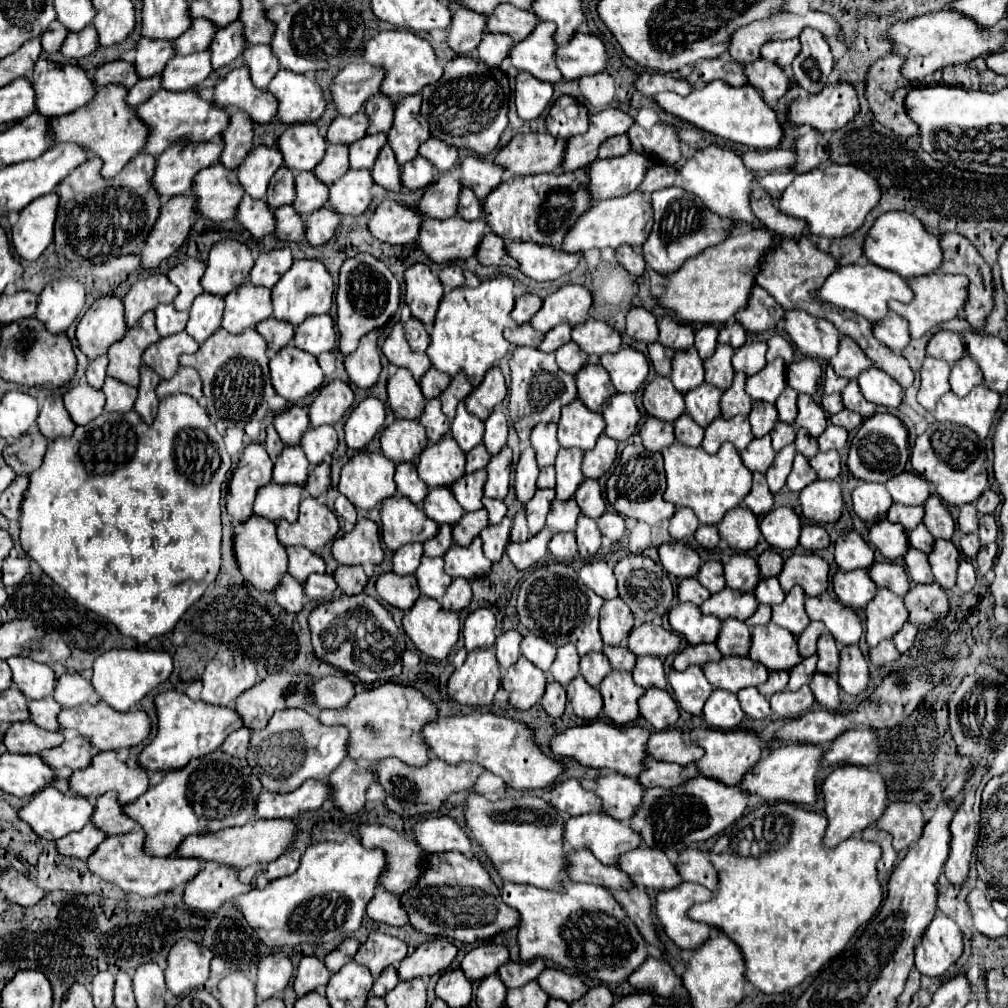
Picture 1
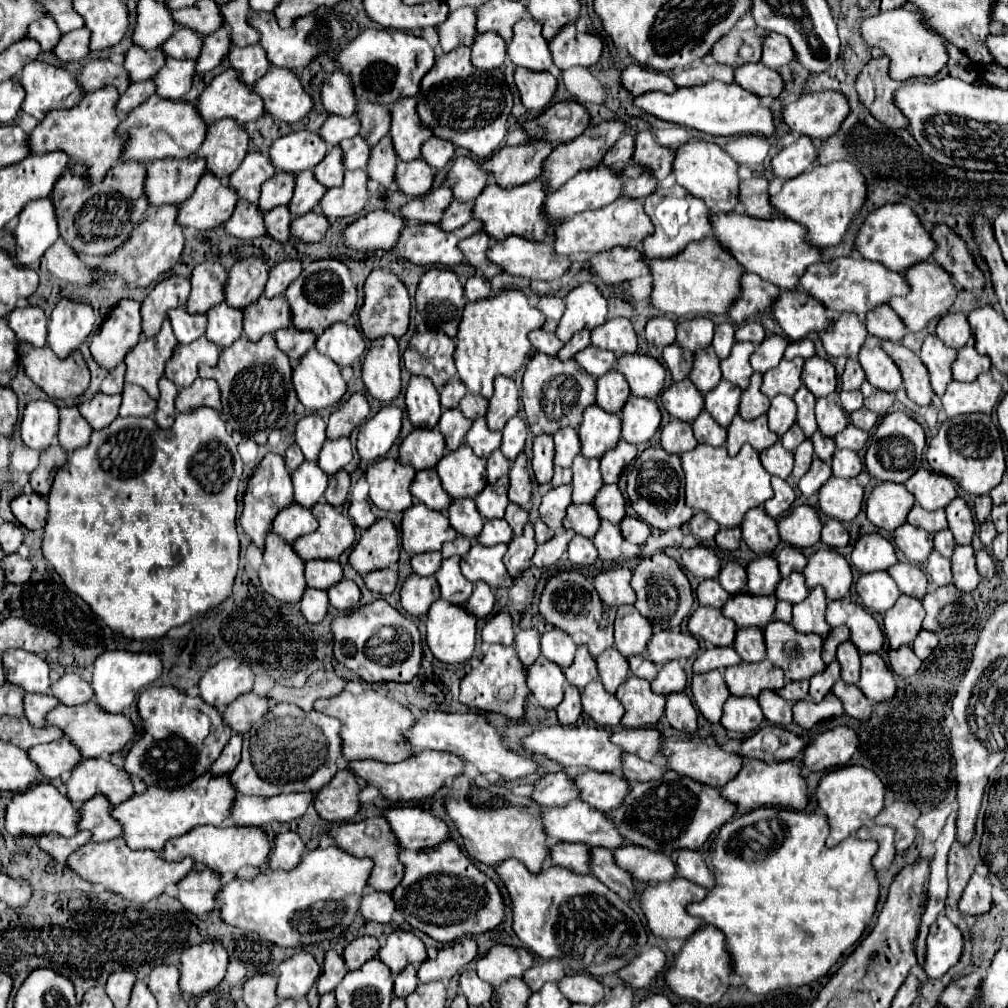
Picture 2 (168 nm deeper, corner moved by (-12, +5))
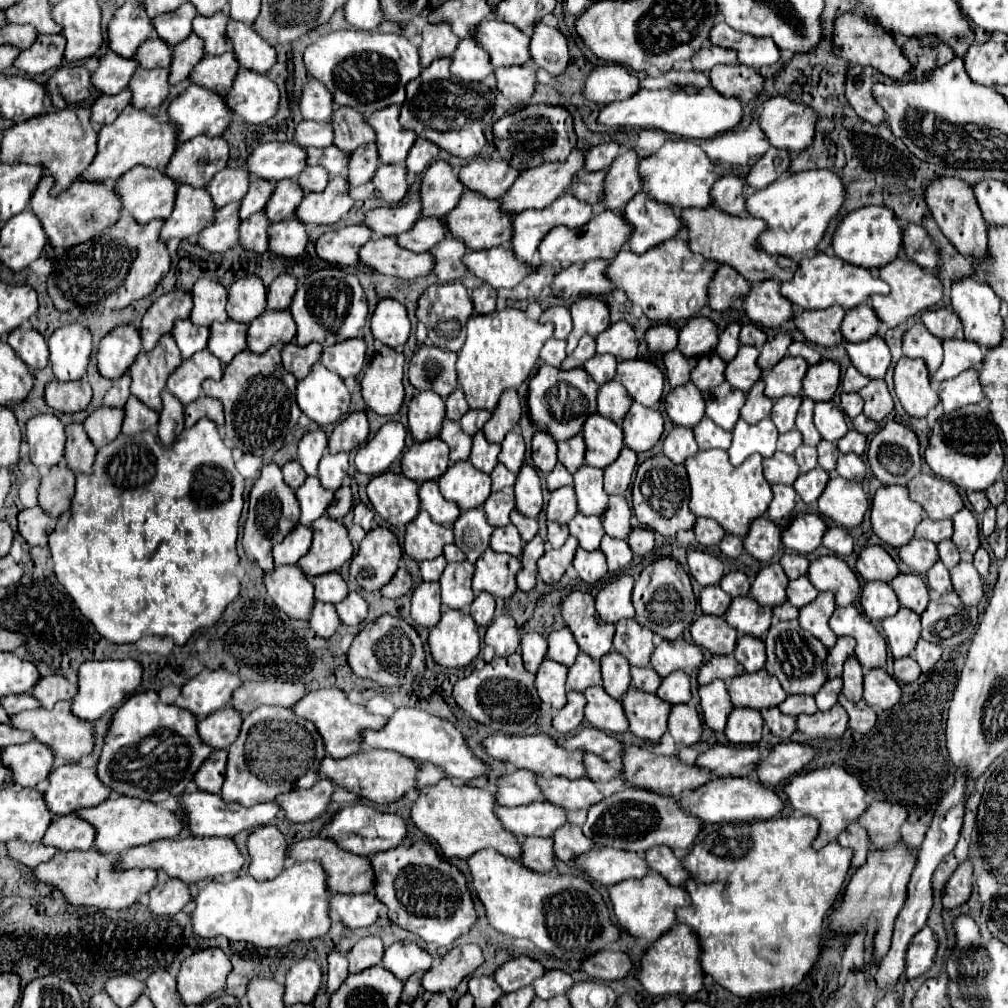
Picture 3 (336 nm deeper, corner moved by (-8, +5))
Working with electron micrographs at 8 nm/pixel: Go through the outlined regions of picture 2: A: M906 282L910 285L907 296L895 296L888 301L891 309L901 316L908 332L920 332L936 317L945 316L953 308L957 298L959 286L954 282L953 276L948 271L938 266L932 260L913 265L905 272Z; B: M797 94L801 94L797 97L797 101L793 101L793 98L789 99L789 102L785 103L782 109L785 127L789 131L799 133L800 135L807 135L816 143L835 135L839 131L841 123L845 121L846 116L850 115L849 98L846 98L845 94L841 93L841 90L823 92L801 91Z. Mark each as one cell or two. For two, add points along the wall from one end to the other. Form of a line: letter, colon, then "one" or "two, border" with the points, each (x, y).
A: one
B: one

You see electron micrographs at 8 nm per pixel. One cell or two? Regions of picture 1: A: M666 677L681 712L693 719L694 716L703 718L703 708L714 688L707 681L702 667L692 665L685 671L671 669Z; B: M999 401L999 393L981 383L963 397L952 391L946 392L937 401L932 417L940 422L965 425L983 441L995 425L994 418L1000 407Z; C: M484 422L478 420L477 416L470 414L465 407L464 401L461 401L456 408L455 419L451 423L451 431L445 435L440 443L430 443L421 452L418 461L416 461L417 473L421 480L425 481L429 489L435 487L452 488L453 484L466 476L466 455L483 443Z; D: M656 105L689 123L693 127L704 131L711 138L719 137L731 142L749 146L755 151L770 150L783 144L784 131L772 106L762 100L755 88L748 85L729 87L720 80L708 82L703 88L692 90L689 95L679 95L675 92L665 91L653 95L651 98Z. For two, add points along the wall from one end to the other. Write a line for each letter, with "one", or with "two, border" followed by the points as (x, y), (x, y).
A: one
B: one
C: two, border (449, 434), (457, 445), (465, 455)
D: one

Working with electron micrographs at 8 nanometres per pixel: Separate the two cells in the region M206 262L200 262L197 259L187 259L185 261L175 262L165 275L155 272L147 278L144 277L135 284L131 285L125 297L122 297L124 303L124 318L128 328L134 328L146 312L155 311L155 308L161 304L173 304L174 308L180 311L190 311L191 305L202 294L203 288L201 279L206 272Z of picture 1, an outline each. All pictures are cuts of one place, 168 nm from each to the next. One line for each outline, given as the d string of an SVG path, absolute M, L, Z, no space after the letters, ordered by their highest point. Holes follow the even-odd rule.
M187 259L175 262L166 274L172 284L179 289L174 302L174 308L180 311L190 311L191 305L202 294L201 279L206 272L206 262L197 259Z
M155 272L131 285L125 297L124 318L128 328L134 328L146 312L155 311L161 304L171 304L179 289L164 273Z

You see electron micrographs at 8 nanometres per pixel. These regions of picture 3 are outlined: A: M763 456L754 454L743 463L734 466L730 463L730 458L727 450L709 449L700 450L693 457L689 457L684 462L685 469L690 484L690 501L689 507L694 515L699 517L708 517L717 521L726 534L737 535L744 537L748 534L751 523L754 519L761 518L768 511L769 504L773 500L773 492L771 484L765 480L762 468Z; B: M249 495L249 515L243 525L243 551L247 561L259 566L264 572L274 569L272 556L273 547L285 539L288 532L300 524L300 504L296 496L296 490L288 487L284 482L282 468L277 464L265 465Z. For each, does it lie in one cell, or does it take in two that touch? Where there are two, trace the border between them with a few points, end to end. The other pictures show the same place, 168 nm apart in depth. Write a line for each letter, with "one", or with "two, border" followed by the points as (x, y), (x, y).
A: one
B: one

